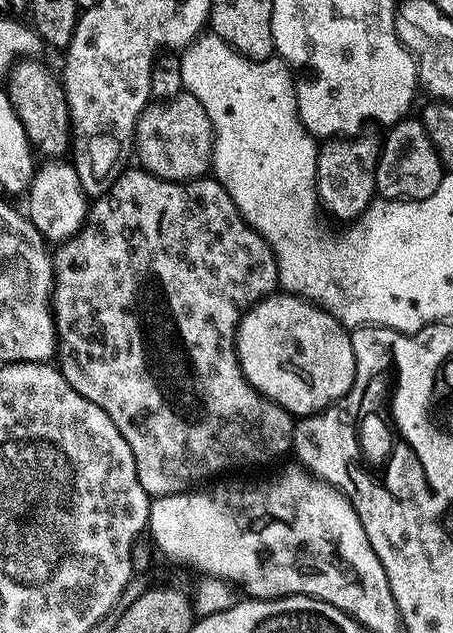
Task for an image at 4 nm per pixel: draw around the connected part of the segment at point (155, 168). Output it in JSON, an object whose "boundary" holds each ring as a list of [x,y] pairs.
{"boundary":[[[182,92],[178,96],[166,104],[150,104],[146,106],[145,111],[141,113],[141,116],[137,122],[137,133],[135,141],[135,154],[136,157],[141,157],[140,165],[144,167],[148,173],[155,175],[156,178],[165,178],[168,182],[192,182],[194,178],[203,178],[210,173],[213,164],[213,144],[215,139],[215,133],[213,130],[213,121],[211,116],[207,116],[207,108],[203,108],[203,104],[199,104],[199,100],[195,100],[195,96],[191,96],[187,92]]]}

